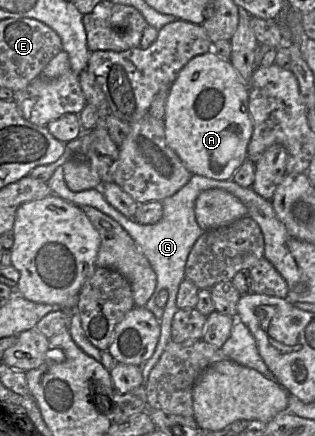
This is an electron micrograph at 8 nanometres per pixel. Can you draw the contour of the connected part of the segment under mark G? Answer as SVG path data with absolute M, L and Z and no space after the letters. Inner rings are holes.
M64 159L61 161L61 164L58 165L53 176L47 182L53 194L78 206L94 207L116 220L139 246L157 275L156 289L154 291L154 294L145 305L145 308L151 311L155 315L157 320L161 323L161 335L154 354L141 367L143 375L142 385L146 385L151 370L158 363L166 349L166 346L171 341L172 321L175 313L179 310L177 307L177 296L180 284L186 278L185 267L187 259L195 242L204 232L198 225L195 217L196 199L200 195L200 193L209 189L222 189L229 192L230 194L232 194L232 192L230 191L233 191L233 189L229 189L225 186L220 186L219 180L210 179L201 175L192 175L192 177L184 187L182 187L174 195L161 201L163 206L163 216L161 220L155 224L144 225L136 222L133 218L127 218L112 205L110 205L103 196L100 188L83 190L80 192L74 192L70 190L64 180L63 163ZM163 289L167 290L169 293L168 302L164 309L156 305L156 298L159 292Z

